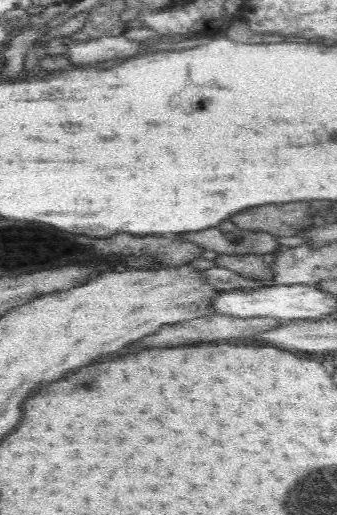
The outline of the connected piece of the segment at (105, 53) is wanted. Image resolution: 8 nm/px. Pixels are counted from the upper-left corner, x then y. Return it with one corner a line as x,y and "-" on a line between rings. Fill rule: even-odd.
123,35
87,42
59,37
46,42
45,55
55,58
63,54
72,65
81,68
81,66
93,66
105,60
121,58
121,56
133,56
139,48
145,48
145,44
150,43
127,40

